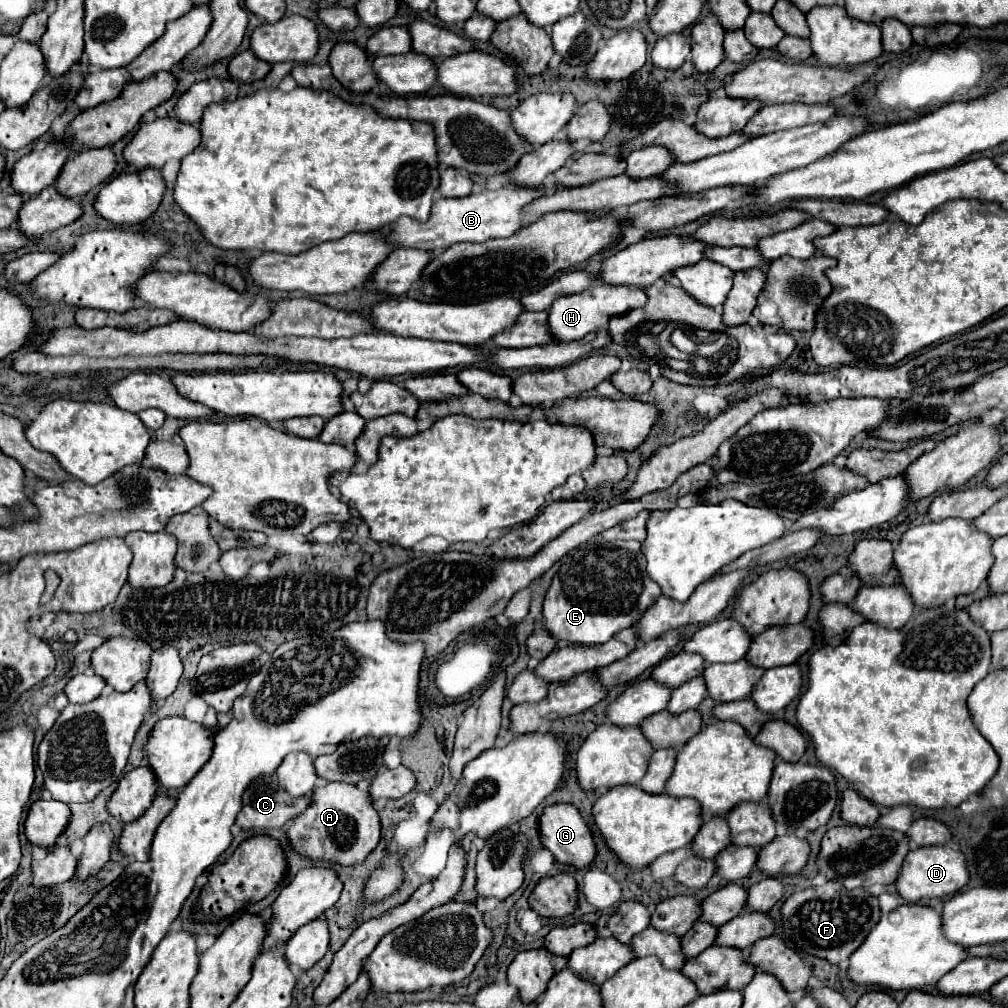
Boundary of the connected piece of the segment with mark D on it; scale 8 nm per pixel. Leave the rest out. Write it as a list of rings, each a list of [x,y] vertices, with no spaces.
[[[931,845],[907,853],[899,879],[895,881],[895,887],[897,893],[905,899],[905,903],[917,903],[921,899],[949,897],[957,893],[965,883],[967,883],[967,867],[963,861],[963,853],[949,845]]]

